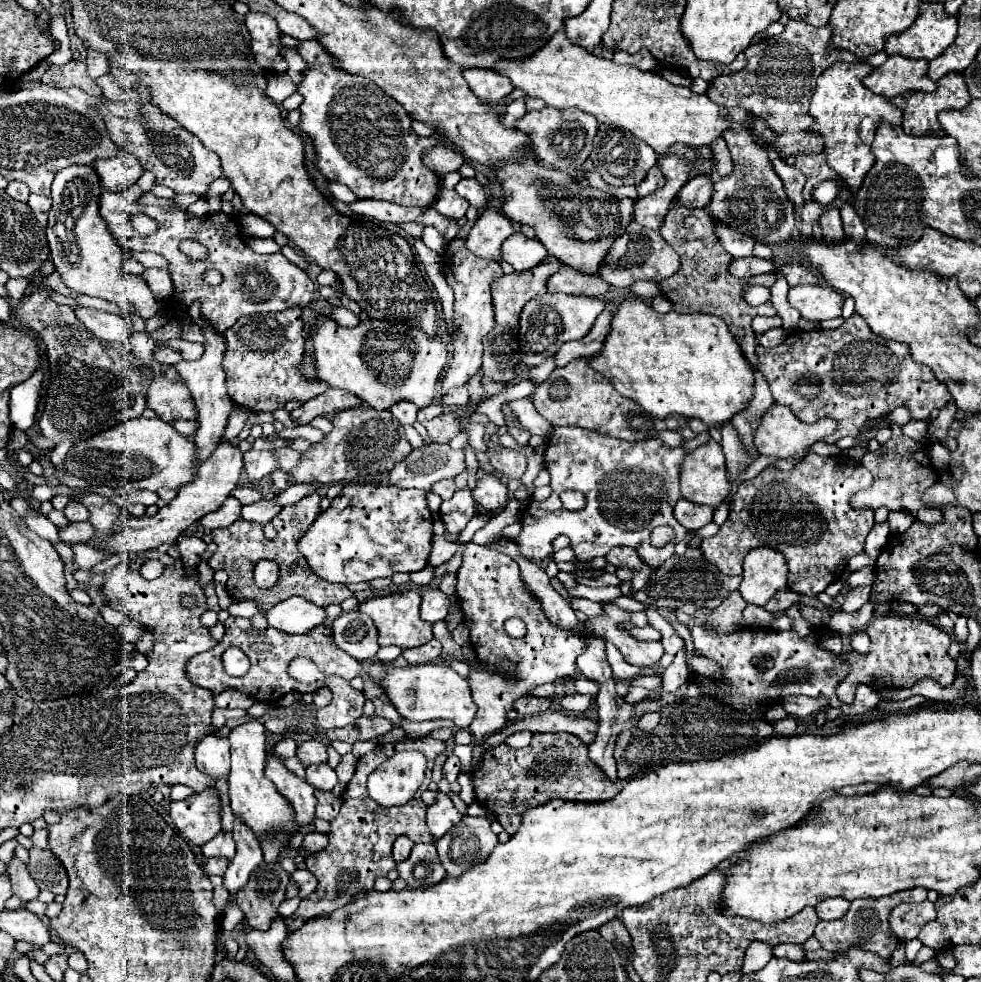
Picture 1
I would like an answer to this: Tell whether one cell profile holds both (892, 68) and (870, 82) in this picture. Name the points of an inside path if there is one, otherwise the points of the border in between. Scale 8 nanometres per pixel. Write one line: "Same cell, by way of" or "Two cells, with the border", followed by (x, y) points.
Same cell, by way of (881, 71)

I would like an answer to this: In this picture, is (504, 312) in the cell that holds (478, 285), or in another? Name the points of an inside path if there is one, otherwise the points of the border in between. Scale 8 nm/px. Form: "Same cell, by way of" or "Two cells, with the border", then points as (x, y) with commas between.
Two cells, with the border (481, 368), (483, 339), (495, 326), (490, 286), (493, 284), (493, 281), (496, 281), (504, 274)

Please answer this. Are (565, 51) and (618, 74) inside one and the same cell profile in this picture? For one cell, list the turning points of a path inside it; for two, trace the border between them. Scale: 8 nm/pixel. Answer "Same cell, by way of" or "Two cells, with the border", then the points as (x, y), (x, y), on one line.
Same cell, by way of (590, 70)

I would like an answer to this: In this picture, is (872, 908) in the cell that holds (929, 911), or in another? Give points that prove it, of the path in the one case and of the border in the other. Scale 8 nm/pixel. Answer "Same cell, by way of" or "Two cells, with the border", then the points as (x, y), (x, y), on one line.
Two cells, with the border (902, 940), (890, 930), (888, 918), (891, 916), (892, 910), (896, 906), (901, 905), (901, 903), (919, 904), (927, 900)

